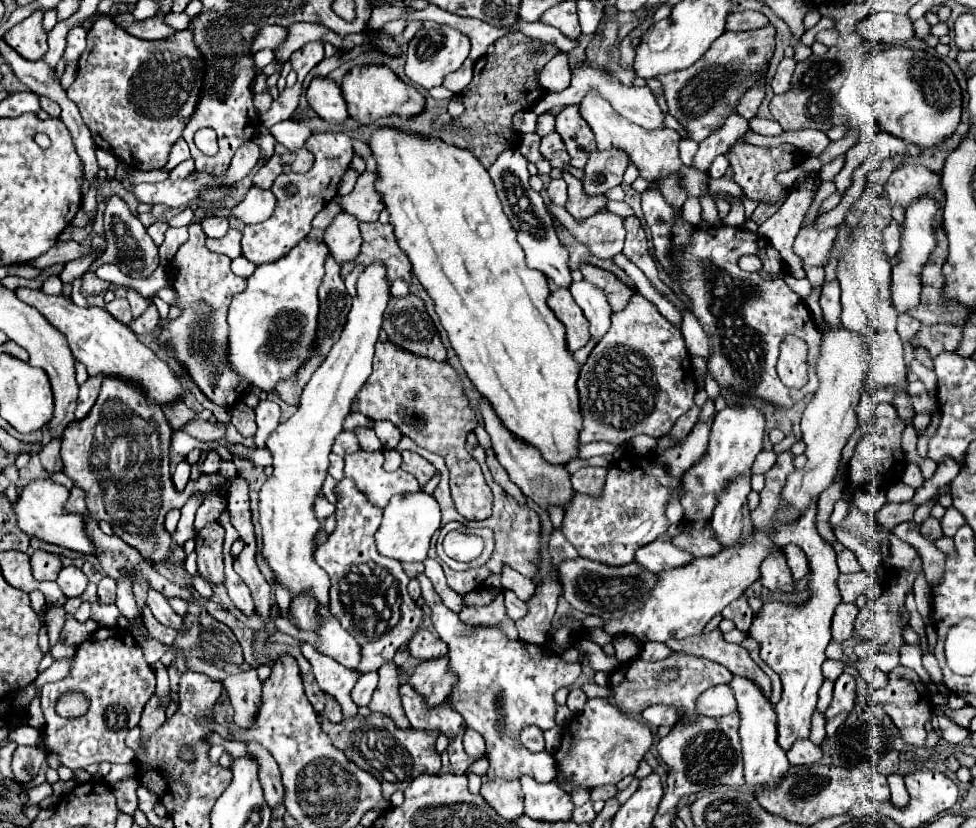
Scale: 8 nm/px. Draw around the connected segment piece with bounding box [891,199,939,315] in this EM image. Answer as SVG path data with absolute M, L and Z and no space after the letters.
M919 199L919 203L913 203L905 211L905 225L901 231L901 251L899 251L899 263L893 267L893 279L891 279L891 299L893 307L897 309L897 315L909 313L911 307L919 305L919 275L925 267L931 251L935 249L935 229L933 229L933 217L939 211L939 205L933 199Z

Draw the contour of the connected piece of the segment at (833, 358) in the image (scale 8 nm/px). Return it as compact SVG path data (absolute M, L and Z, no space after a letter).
M841 327L839 331L825 333L821 341L817 375L819 375L819 389L811 399L811 403L807 405L801 421L807 463L799 471L789 473L787 483L781 489L783 507L773 517L775 523L779 521L789 525L795 519L803 517L809 505L819 499L819 495L833 483L837 475L841 451L851 433L857 429L855 407L859 405L861 399L863 375L867 375L867 347L863 347L863 339L851 335L851 331L847 331L845 327Z

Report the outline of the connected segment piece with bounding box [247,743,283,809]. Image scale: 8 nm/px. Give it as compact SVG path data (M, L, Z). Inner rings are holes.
M247 743L249 755L257 761L259 765L259 783L265 793L265 801L271 809L277 807L277 803L283 801L283 783L281 783L281 771L271 757L271 753L261 747L259 743Z

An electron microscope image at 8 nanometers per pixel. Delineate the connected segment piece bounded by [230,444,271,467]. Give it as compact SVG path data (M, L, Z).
M236 444L230 446L230 450L231 452L238 454L243 459L255 461L255 463L257 463L257 465L261 465L261 467L271 465L271 453L267 449L251 449L240 444Z

